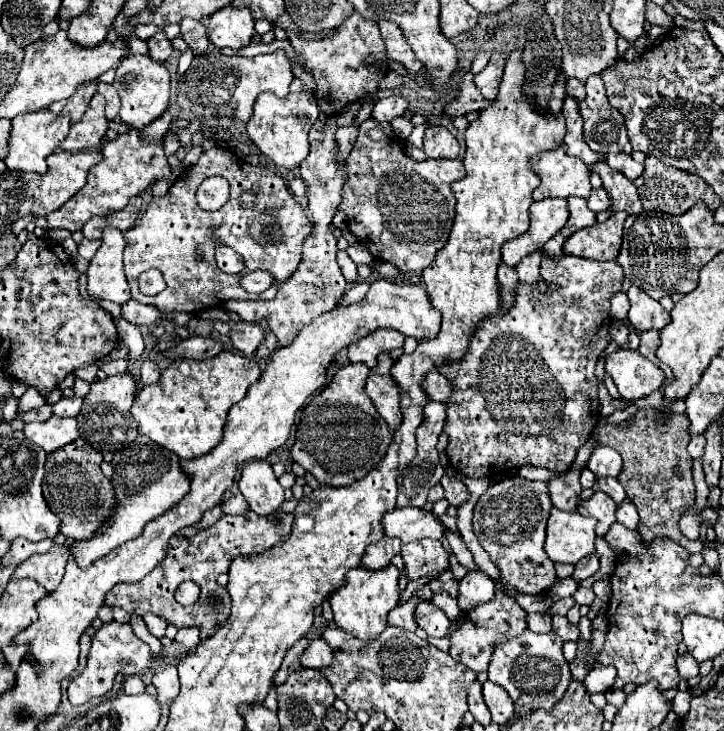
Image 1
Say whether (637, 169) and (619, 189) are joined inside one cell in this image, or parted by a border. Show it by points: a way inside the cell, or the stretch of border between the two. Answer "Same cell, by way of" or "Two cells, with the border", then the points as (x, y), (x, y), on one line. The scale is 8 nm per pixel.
Two cells, with the border (604, 159), (615, 171), (622, 172), (622, 174), (626, 176), (626, 178), (629, 178), (630, 180), (634, 181)

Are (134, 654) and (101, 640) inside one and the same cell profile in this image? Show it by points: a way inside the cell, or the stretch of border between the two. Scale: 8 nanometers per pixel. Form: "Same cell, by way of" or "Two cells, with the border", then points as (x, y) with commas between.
Same cell, by way of (118, 647)

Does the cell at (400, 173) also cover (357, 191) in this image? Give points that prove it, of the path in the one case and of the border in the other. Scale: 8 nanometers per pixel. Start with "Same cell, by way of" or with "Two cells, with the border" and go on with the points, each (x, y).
Same cell, by way of (377, 181)

